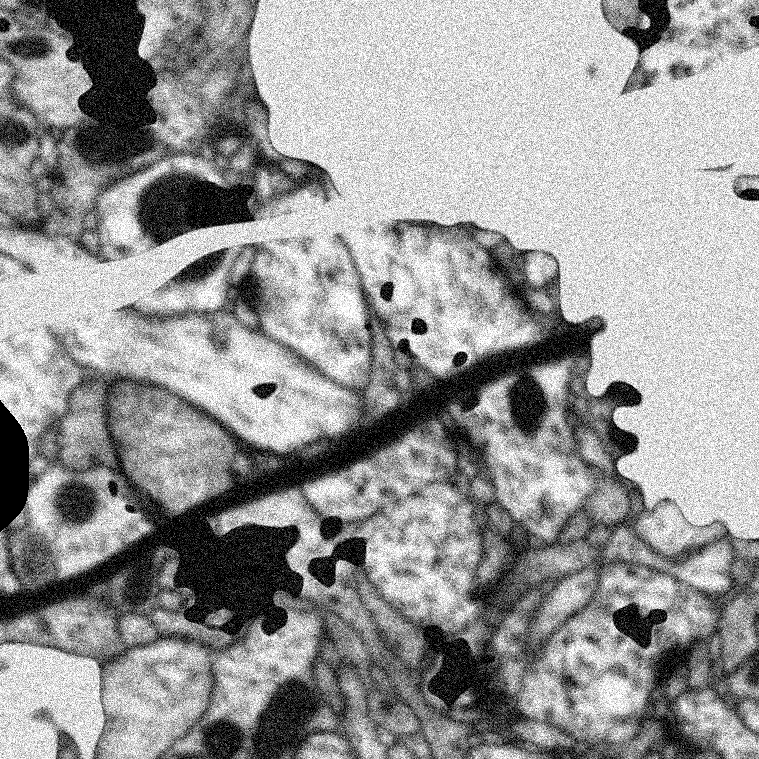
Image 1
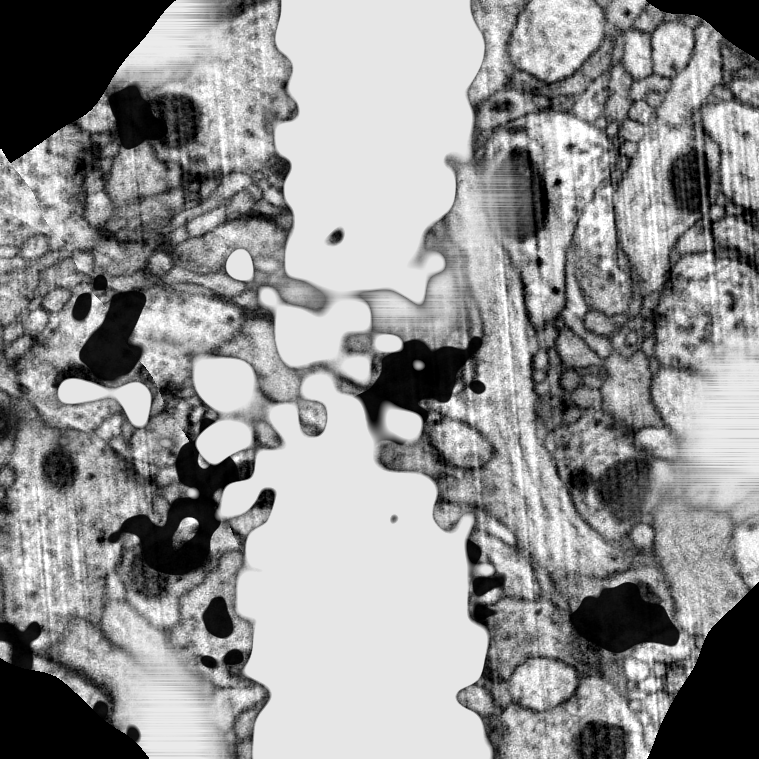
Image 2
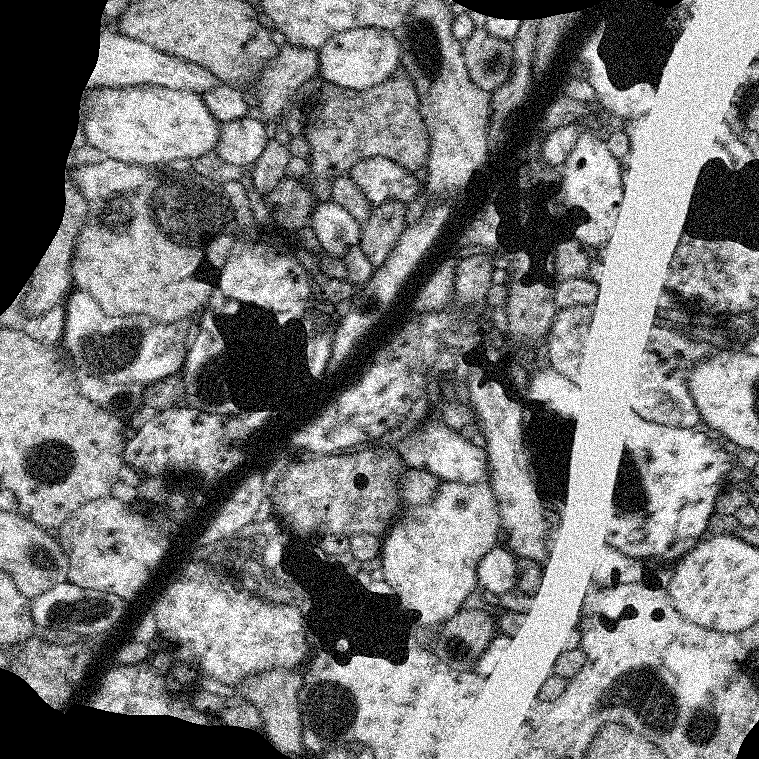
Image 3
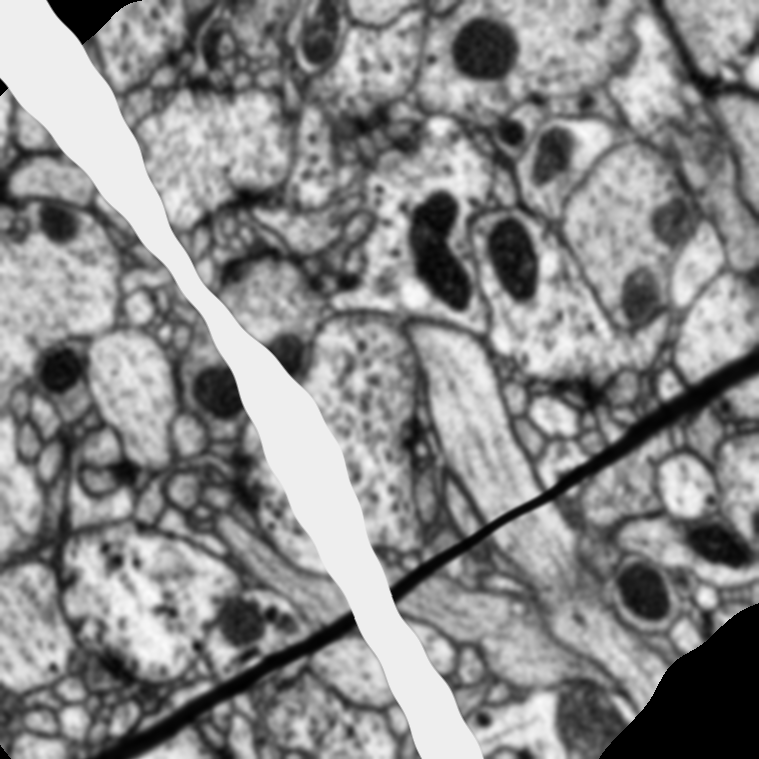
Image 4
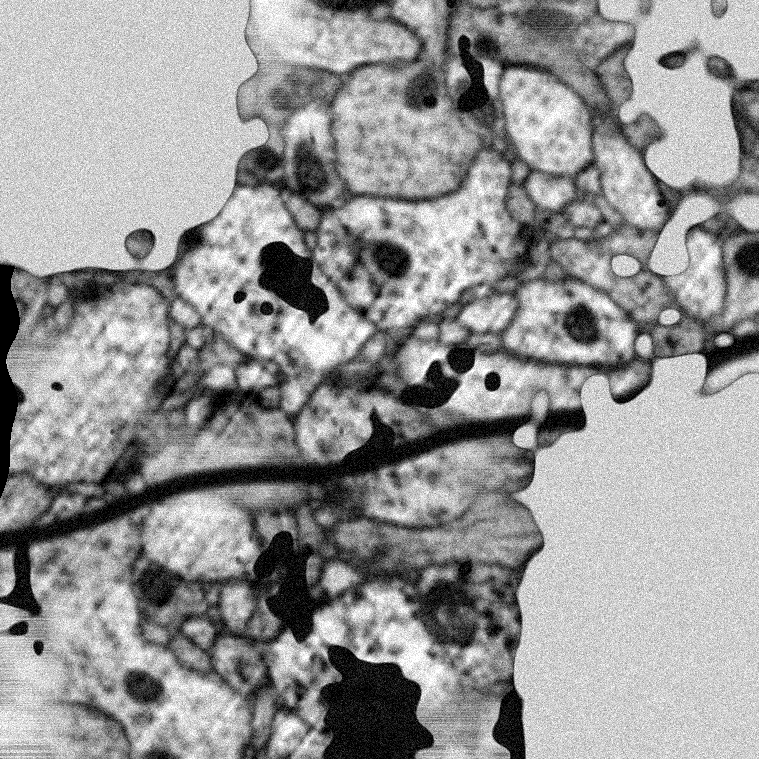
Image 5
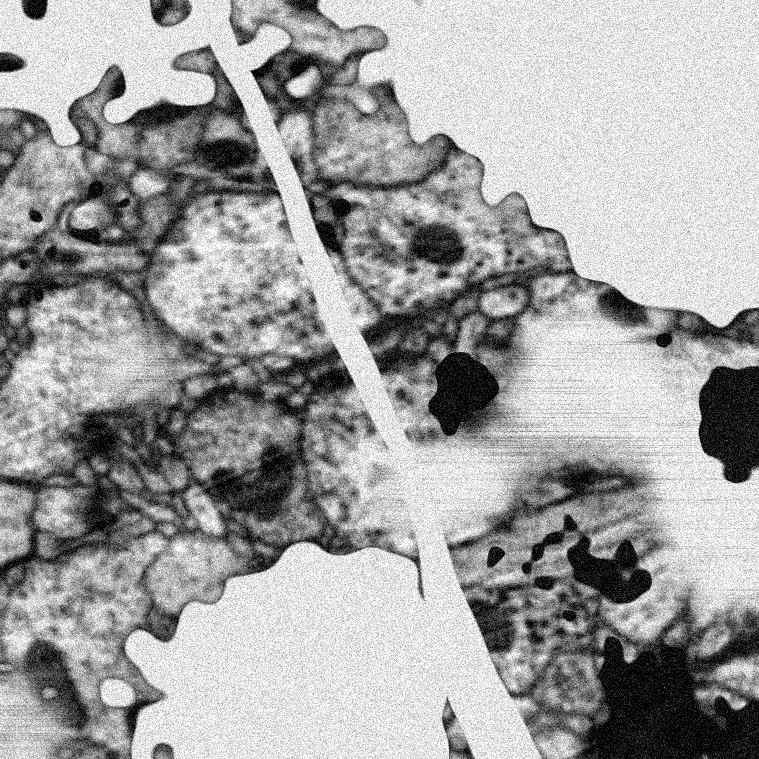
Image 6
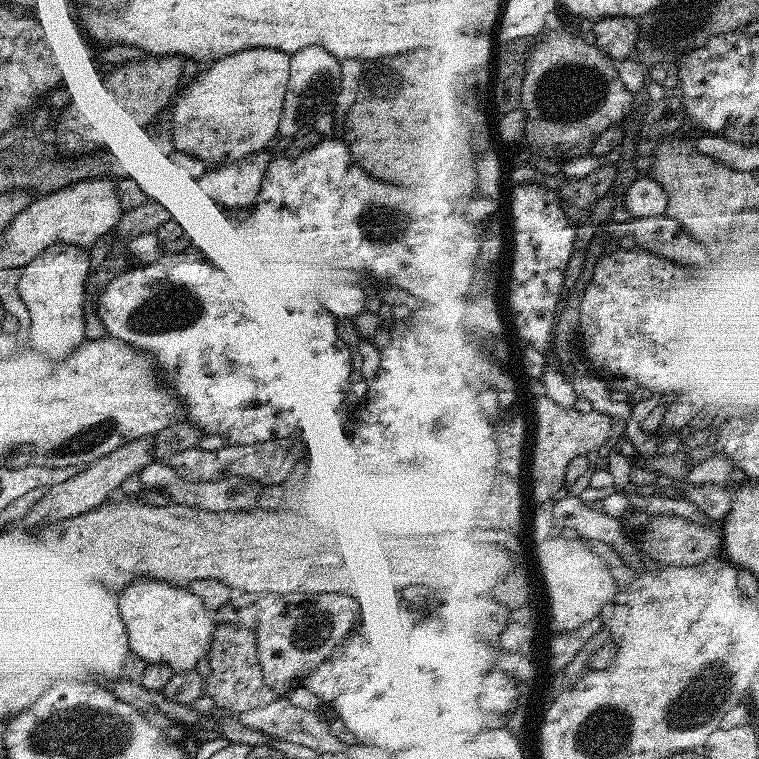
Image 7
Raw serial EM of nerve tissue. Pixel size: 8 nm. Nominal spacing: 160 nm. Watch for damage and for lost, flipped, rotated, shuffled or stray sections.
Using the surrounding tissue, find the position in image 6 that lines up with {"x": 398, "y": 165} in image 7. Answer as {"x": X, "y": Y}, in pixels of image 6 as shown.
{"x": 392, "y": 177}

